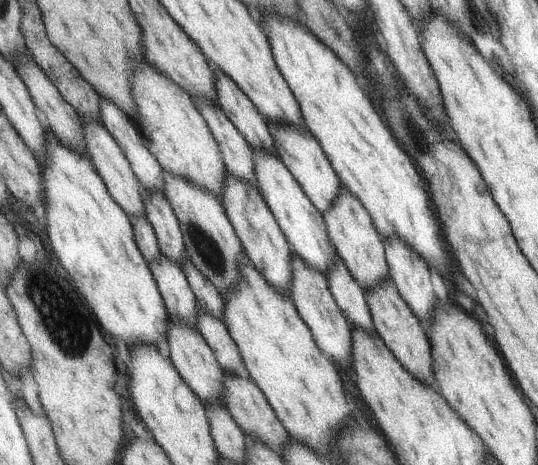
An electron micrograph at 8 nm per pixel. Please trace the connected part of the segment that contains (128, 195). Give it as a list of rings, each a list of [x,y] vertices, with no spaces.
[[[82,120],[83,135],[87,144],[87,152],[92,164],[96,167],[98,176],[104,181],[110,196],[122,207],[122,210],[130,216],[145,216],[145,208],[141,197],[141,187],[136,175],[131,169],[130,163],[114,137],[107,128],[98,121],[90,122]]]

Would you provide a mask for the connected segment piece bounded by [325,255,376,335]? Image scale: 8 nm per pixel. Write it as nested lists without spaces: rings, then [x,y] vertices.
[[[338,255],[334,257],[325,277],[338,308],[349,320],[350,325],[376,335],[366,300],[366,290],[353,279]]]

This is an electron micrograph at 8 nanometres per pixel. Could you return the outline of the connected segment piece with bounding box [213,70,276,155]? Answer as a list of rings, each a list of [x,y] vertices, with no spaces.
[[[219,70],[213,73],[217,94],[216,103],[226,113],[228,120],[248,141],[252,149],[260,149],[276,155],[267,120],[231,78]]]

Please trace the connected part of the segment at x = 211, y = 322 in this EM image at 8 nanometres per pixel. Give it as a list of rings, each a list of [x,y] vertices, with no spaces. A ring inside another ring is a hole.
[[[200,308],[197,329],[214,352],[220,368],[225,373],[248,377],[249,372],[241,362],[236,343],[231,339],[225,322]]]

